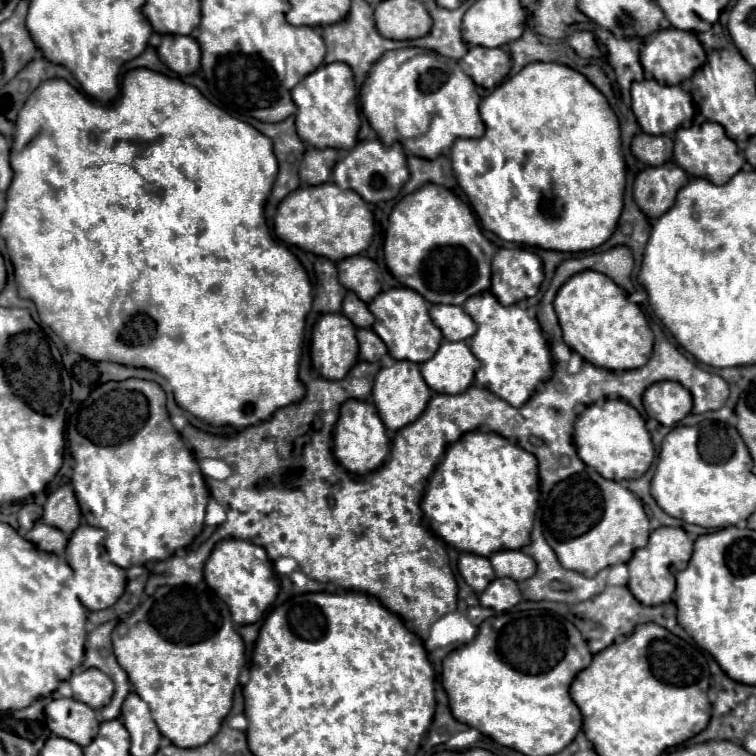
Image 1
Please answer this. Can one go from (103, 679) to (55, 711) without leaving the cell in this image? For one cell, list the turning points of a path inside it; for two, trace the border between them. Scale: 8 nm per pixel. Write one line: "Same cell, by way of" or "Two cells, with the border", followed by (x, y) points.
Two cells, with the border (51, 699), (56, 700), (56, 698), (74, 698), (74, 700), (84, 702), (84, 704), (87, 704), (90, 708), (93, 708), (98, 711)

